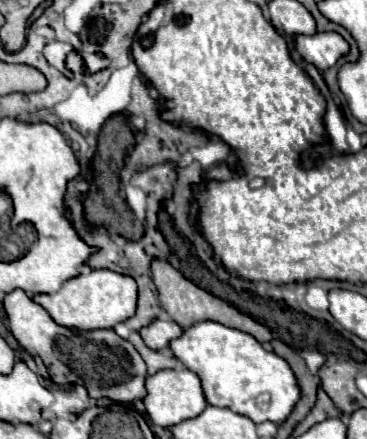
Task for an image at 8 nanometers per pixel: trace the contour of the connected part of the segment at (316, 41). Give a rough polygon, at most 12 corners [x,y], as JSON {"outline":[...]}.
{"outline":[[338,32],[296,36],[296,48],[318,70],[350,52]]}

